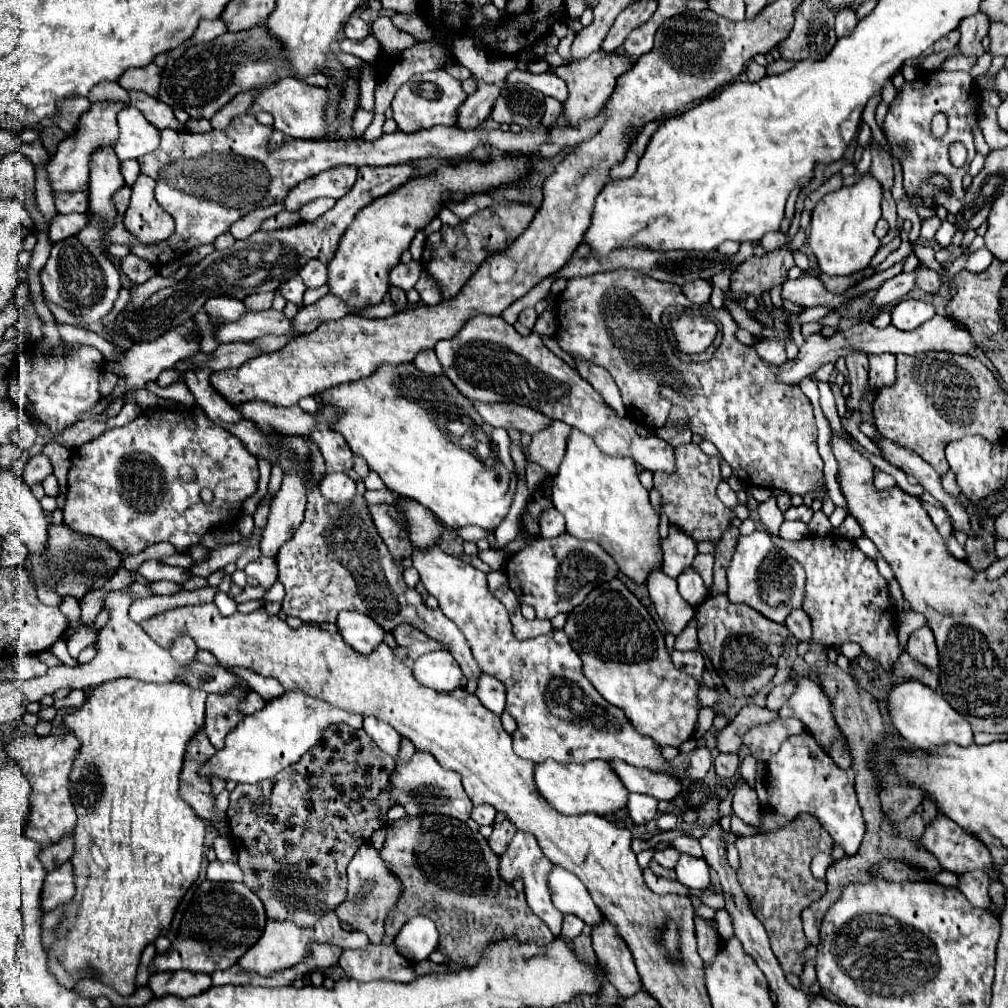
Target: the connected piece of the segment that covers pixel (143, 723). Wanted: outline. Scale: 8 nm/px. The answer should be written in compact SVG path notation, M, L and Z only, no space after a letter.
M116 679L102 683L94 687L92 697L84 703L84 707L76 709L74 713L64 717L64 723L70 727L70 731L82 741L82 749L78 757L74 759L74 767L70 773L70 795L76 807L78 815L78 825L76 825L76 835L74 835L74 855L72 855L72 865L74 865L74 883L76 883L76 895L66 905L60 925L54 927L56 941L52 945L52 953L56 959L62 963L66 971L84 971L84 969L94 969L98 973L98 981L112 987L120 995L128 997L136 989L136 969L140 963L140 955L146 945L154 943L156 937L166 935L172 923L172 917L190 889L190 885L198 879L200 873L200 863L202 863L202 853L204 853L204 821L196 817L190 805L186 805L180 795L178 795L178 777L184 761L184 751L190 741L190 737L204 725L204 703L206 703L206 693L190 689L184 683L144 683L138 679Z

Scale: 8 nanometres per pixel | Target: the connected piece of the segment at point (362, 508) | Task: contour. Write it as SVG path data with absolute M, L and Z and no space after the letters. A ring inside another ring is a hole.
M360 483L356 499L346 507L326 501L318 485L312 485L306 493L306 517L276 557L278 579L284 583L286 591L282 601L284 615L298 617L304 623L336 623L340 611L354 609L370 615L384 631L408 623L432 639L442 641L468 679L480 679L482 669L472 657L466 637L462 637L442 611L428 609L420 593L404 583L402 567L398 569L374 527L364 493L366 487Z

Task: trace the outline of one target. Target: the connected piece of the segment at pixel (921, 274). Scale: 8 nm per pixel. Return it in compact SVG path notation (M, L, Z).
M918 267L916 269L916 287L922 289L922 291L926 291L926 293L932 293L934 295L934 293L940 291L942 283L940 283L936 271L926 269L926 267Z

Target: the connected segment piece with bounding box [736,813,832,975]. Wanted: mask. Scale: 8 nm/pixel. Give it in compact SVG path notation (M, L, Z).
M802 813L798 819L778 831L738 837L736 849L740 853L738 881L750 899L754 915L760 919L770 937L770 947L778 957L780 967L784 973L800 975L804 969L802 951L808 947L800 913L826 893L826 879L816 879L812 875L810 861L816 853L832 853L830 835L814 821L814 817Z

